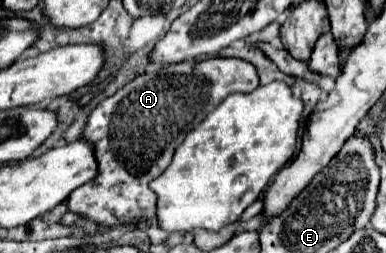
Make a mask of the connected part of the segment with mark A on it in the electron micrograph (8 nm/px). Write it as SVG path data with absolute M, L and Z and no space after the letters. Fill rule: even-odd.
M239 58L179 62L137 76L133 82L117 90L111 98L99 102L99 106L91 112L83 138L95 144L99 174L89 184L77 188L73 196L69 196L69 210L95 220L97 224L109 224L109 226L127 224L127 222L137 224L153 218L157 212L157 194L149 188L149 182L155 180L171 164L173 152L185 140L187 132L191 132L209 112L213 112L231 92L253 92L257 86L259 86L259 78L255 66Z

